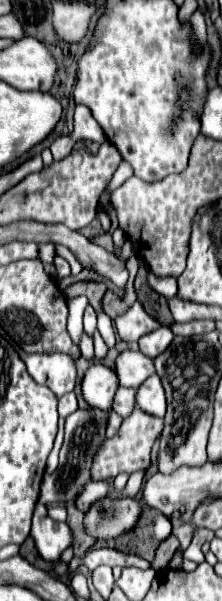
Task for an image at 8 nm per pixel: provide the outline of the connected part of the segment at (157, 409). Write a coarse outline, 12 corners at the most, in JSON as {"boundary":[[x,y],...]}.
{"boundary":[[150,376],[136,390],[136,406],[162,418],[166,396],[160,378]]}

